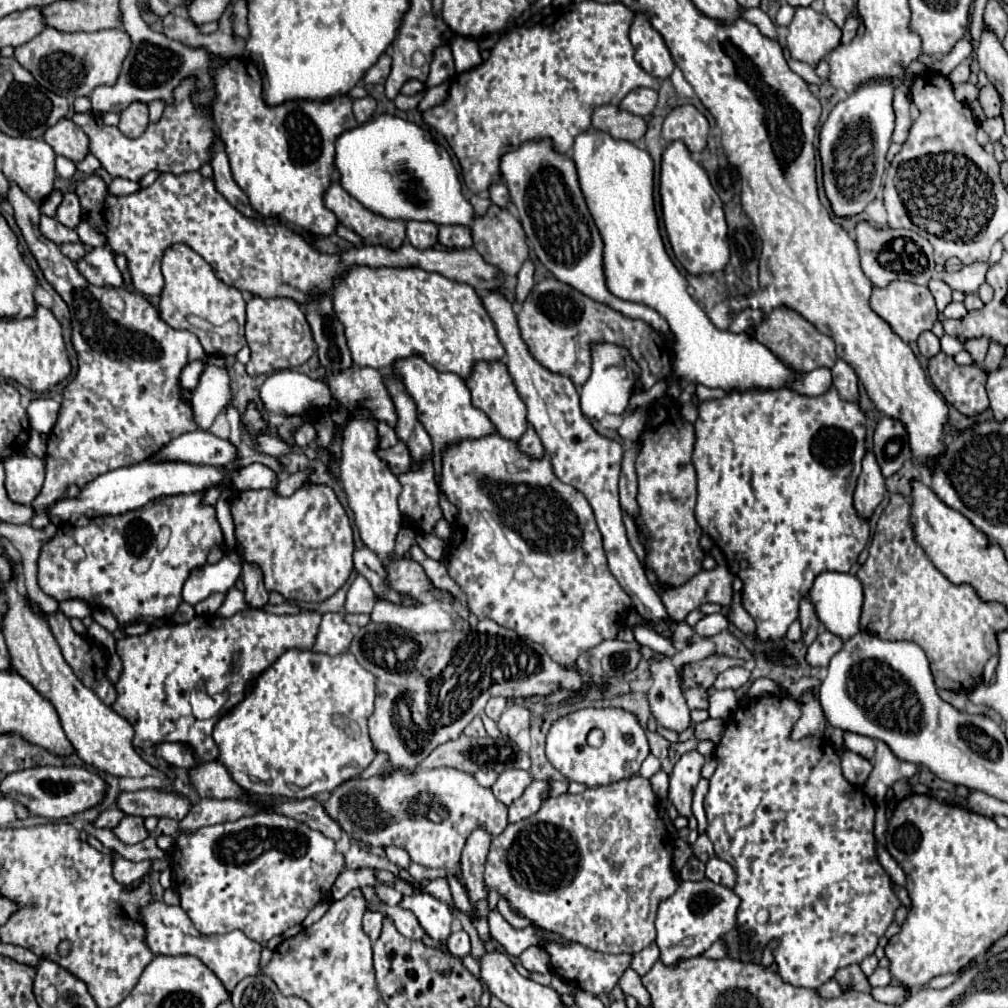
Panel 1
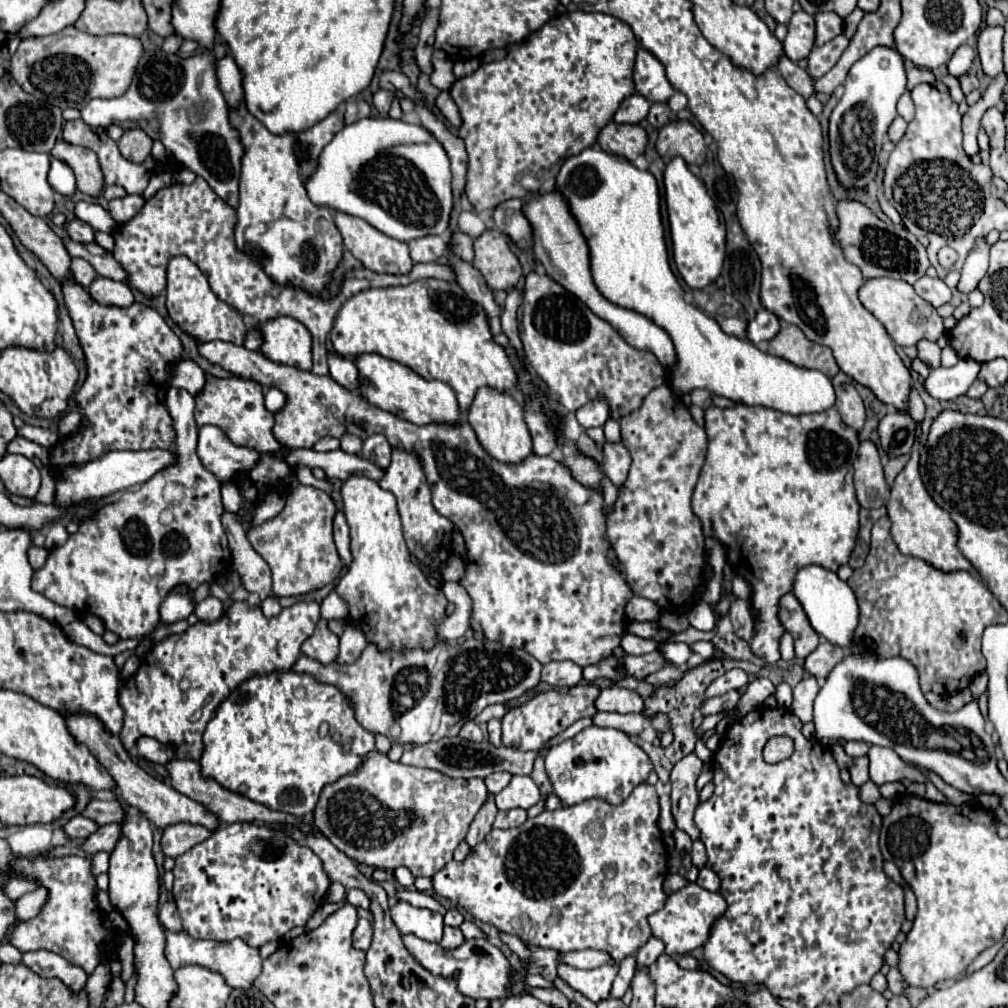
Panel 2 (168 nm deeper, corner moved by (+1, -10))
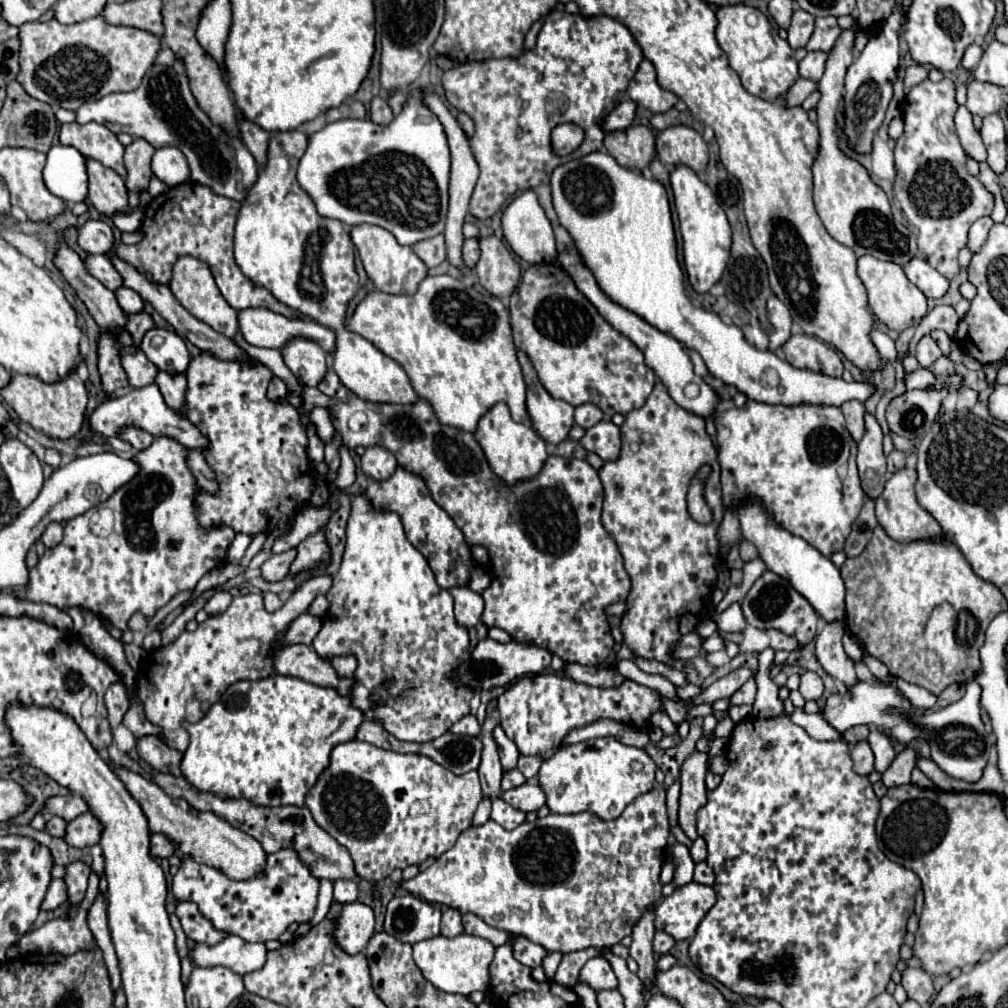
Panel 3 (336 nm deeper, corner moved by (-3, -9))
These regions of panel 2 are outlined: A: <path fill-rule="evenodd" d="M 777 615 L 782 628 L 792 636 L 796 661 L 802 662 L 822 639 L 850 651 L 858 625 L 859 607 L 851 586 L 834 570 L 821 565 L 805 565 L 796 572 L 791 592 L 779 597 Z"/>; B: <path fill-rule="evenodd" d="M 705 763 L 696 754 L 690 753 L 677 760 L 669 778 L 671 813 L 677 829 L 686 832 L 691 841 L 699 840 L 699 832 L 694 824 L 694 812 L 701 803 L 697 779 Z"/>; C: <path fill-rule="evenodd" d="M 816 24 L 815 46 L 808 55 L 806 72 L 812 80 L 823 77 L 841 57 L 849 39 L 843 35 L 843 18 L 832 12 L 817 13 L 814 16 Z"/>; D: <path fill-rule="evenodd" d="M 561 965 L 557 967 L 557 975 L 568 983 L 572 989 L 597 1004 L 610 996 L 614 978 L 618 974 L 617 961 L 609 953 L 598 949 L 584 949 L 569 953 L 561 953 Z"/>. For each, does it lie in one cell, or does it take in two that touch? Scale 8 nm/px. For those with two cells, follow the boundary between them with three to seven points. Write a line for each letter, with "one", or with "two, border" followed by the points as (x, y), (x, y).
A: two, border (790, 592), (801, 605), (812, 628), (822, 638)
B: one
C: two, border (842, 34), (840, 33), (825, 43), (815, 46)
D: two, border (562, 963), (584, 969), (593, 968), (601, 964), (616, 964)

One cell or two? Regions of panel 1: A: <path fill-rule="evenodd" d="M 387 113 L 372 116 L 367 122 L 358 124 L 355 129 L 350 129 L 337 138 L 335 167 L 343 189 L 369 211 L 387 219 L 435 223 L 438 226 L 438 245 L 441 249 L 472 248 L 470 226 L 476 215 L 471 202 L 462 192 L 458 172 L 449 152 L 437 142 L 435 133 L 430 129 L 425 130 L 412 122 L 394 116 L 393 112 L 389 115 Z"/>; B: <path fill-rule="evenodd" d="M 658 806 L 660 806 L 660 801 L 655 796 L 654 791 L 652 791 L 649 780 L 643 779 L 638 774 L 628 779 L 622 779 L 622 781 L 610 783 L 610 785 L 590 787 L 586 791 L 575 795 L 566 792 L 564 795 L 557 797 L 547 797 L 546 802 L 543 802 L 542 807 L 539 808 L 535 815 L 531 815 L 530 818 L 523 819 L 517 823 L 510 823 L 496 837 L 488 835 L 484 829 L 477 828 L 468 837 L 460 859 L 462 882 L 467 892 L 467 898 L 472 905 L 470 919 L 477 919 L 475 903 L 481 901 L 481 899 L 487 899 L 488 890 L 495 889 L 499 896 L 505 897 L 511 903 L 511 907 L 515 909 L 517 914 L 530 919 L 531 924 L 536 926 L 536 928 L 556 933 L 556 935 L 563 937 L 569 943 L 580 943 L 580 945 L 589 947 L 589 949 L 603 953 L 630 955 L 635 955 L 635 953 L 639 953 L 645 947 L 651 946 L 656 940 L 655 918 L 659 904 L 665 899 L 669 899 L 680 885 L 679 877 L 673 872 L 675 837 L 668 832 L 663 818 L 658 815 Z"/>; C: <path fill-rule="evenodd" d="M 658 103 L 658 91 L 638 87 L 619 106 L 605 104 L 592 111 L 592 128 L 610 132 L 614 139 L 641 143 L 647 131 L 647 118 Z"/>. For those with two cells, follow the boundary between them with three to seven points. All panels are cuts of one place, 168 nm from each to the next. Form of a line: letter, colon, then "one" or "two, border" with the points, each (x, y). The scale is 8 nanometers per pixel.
A: two, border (438, 226), (440, 224), (458, 224), (469, 228)
B: two, border (492, 837), (483, 867), (483, 882), (487, 890)
C: two, border (617, 106), (632, 112), (646, 119)

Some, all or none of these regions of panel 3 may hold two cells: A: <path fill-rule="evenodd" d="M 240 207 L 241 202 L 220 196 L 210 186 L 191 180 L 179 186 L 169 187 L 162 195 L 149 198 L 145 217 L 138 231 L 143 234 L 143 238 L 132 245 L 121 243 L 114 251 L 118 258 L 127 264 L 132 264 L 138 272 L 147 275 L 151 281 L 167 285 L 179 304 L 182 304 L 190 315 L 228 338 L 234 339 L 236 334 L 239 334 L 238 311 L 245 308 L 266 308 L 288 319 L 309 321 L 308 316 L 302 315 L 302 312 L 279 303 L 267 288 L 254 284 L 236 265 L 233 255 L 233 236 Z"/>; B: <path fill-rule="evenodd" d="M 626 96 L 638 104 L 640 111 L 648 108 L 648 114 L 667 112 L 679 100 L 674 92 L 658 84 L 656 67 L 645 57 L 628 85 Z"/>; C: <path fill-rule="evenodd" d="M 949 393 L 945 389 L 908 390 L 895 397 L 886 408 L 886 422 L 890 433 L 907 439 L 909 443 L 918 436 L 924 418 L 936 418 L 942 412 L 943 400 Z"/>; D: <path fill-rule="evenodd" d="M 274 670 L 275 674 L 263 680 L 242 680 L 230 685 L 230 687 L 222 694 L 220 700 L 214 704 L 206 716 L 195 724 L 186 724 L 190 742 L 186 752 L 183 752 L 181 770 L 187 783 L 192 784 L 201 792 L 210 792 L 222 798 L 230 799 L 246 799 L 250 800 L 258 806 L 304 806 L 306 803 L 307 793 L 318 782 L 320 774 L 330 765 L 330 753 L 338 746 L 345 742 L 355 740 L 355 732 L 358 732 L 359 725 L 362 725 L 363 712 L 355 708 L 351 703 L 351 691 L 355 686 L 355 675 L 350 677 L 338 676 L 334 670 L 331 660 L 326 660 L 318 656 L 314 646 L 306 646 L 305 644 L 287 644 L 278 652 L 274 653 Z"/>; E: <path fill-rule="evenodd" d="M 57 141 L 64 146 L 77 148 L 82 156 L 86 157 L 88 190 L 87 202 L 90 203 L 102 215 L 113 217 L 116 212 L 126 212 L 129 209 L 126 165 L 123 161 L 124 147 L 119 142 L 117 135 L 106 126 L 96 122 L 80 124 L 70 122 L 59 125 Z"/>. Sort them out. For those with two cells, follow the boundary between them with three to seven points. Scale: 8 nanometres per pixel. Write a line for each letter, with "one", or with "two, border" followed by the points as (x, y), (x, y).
A: two, border (167, 285), (176, 260), (181, 255), (191, 254), (207, 265), (221, 296), (237, 311)
B: one
C: one
D: two, border (275, 673), (300, 677), (311, 683), (333, 687), (341, 695), (350, 697)
E: two, border (87, 159), (89, 157), (96, 159), (113, 169), (124, 179)

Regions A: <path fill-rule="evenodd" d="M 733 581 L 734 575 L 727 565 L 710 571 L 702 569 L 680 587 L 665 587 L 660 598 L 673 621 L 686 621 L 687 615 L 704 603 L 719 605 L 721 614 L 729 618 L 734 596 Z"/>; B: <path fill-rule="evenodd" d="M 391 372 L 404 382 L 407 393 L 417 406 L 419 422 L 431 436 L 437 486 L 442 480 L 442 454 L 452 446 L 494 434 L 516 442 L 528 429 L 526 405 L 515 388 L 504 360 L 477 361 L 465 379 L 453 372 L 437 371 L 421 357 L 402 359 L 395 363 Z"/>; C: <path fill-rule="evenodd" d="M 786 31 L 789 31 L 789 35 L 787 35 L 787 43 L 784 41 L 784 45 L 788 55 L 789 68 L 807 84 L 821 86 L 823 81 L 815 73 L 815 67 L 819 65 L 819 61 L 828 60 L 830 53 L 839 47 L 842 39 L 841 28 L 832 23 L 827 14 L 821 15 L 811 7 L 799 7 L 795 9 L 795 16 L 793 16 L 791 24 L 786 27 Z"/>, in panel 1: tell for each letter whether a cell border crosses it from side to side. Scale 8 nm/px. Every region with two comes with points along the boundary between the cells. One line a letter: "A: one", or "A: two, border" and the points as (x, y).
A: one
B: two, border (464, 379), (464, 384), (470, 393), (471, 402), (489, 419), (498, 433)
C: two, border (788, 57), (804, 61), (814, 68)

